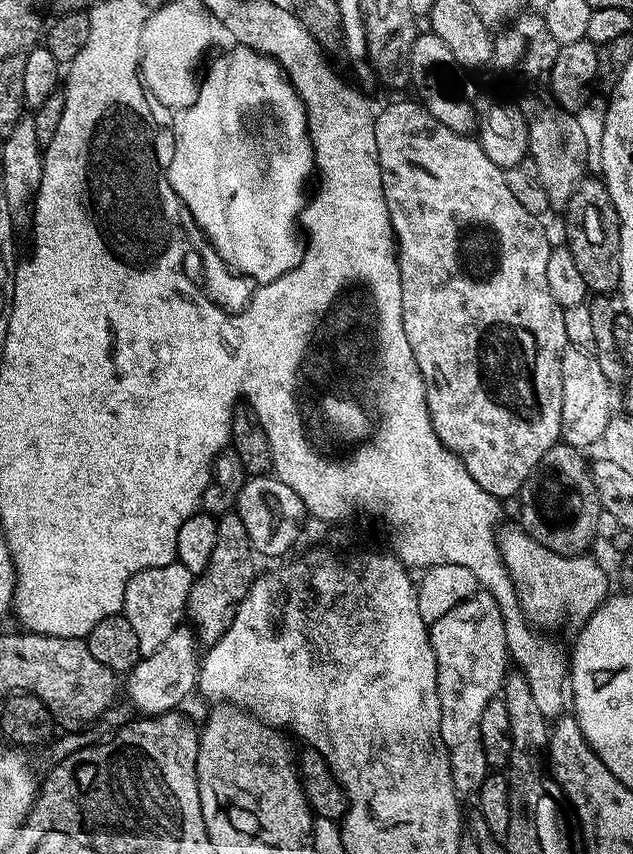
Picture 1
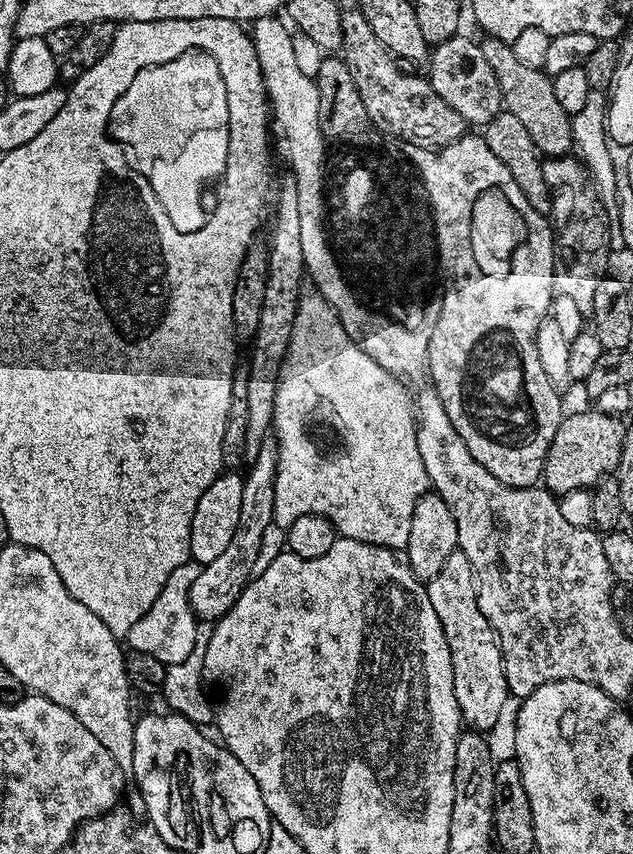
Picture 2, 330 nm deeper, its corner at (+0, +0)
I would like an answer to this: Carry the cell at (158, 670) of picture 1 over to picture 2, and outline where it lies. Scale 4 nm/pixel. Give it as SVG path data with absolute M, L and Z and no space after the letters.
M264 443L251 464L252 470L244 476L242 486L242 511L238 514L238 530L234 530L234 538L230 538L221 556L214 558L214 562L201 567L198 578L194 578L194 586L190 586L192 612L204 622L222 619L234 606L234 602L238 602L242 590L248 585L261 563L260 551L264 548L264 535L268 532L268 524L270 528L273 523L274 486L276 485L275 443Z

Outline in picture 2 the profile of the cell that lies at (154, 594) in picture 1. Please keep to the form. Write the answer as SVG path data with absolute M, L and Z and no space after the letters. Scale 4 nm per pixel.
M189 562L178 566L178 570L170 574L166 586L162 588L162 594L154 598L154 606L150 606L150 610L146 610L146 614L142 614L138 622L134 622L130 634L126 637L127 647L131 651L150 654L165 666L186 661L190 652L196 649L198 618L190 606L190 586L194 586L194 578L198 578L200 570L201 565Z

